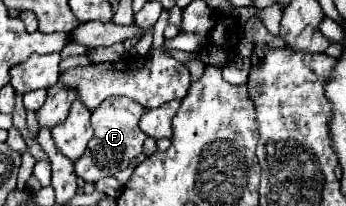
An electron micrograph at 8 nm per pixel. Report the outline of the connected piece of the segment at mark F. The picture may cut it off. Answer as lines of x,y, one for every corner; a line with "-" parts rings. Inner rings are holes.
108,97
92,111
92,129
94,137
86,147
86,153
74,163
76,175
84,181
98,181
108,175
116,175
126,169
134,157
142,153
142,143
146,141
146,133
138,127
140,117
144,115
144,107
132,99

